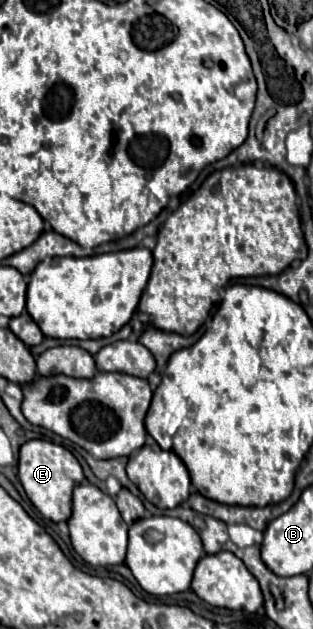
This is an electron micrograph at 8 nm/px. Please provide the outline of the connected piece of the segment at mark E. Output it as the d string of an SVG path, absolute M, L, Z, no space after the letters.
M28 440L20 446L18 454L18 478L30 498L30 502L42 512L42 516L52 522L62 522L70 518L72 508L72 488L84 480L80 462L64 446L52 444L48 440Z

